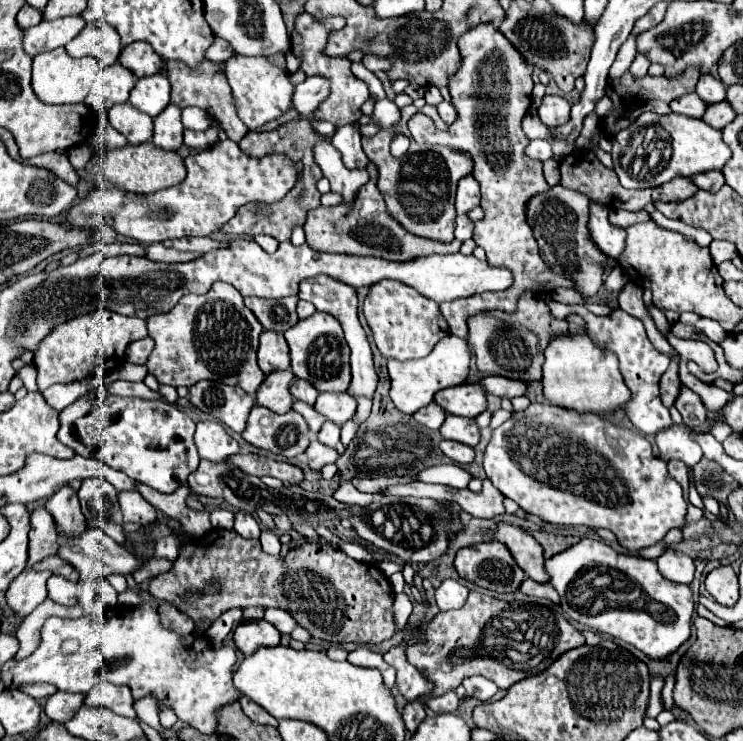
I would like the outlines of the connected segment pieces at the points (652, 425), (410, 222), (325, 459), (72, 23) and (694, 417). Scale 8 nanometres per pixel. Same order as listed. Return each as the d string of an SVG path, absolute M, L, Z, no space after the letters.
M550 301L548 303L550 307L550 313L552 317L556 319L566 319L570 314L576 313L580 317L584 317L586 321L586 331L588 331L588 337L598 345L598 347L606 347L606 351L612 351L618 361L620 361L620 371L624 375L624 381L628 385L628 389L632 391L632 401L626 403L626 413L630 417L630 421L634 423L634 427L638 431L642 431L644 435L648 437L654 437L658 431L662 429L668 429L668 427L674 427L674 421L670 419L670 413L668 409L662 405L660 401L660 393L658 393L658 381L662 377L662 373L668 369L668 363L670 363L670 357L668 355L662 355L658 353L652 343L648 341L646 337L646 331L644 331L644 323L632 315L628 315L626 311L622 309L614 309L610 315L606 317L596 317L592 315L586 307L582 305L566 305L566 303L560 303L560 301Z
M378 131L372 139L362 139L364 153L378 165L378 189L386 201L386 209L408 233L450 243L454 239L454 195L458 181L472 173L472 159L466 153L448 147L426 147L412 141L408 153L400 159L390 155L390 137Z
M316 439L308 445L308 449L304 451L304 455L306 455L306 463L308 463L314 471L320 471L324 465L334 463L334 461L338 459L338 453L336 453L334 449L322 445L322 443L316 441Z
M60 17L54 21L42 21L30 29L24 31L22 47L24 51L34 57L38 53L46 53L56 47L64 47L70 39L74 39L82 27L84 27L82 17Z
M682 387L680 397L676 399L674 407L680 411L684 425L698 427L698 425L706 423L706 407L698 399L698 395L694 395L694 391L690 391L688 387Z

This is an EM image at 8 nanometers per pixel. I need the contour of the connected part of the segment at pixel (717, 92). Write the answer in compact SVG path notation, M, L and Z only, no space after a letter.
M702 75L702 77L698 79L696 93L698 93L698 97L700 97L704 103L708 103L708 105L718 103L718 101L724 101L724 97L726 97L724 85L722 85L718 79L714 79L712 75Z

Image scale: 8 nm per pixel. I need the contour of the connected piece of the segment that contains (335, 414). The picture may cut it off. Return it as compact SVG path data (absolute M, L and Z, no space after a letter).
M326 393L326 395L318 395L314 409L318 413L322 413L326 419L330 419L336 425L346 423L354 411L356 411L356 401L350 399L350 395L346 393Z

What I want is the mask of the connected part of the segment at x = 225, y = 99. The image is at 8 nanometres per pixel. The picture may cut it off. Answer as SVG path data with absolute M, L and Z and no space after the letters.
M166 61L166 69L168 69L168 79L172 83L172 103L176 107L188 107L188 105L194 105L194 107L200 107L204 109L206 113L210 113L210 117L218 123L222 123L224 131L228 133L228 139L232 141L240 141L246 133L248 133L248 127L242 123L242 119L238 117L238 111L236 111L236 101L232 97L232 91L230 91L230 85L226 81L226 77L218 71L216 65L212 63L202 63L202 67L198 69L190 69L186 67L184 63L178 63L178 61Z

